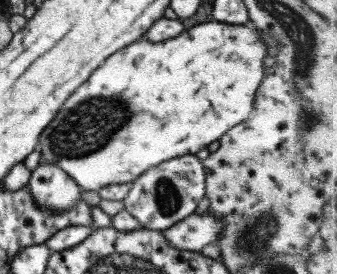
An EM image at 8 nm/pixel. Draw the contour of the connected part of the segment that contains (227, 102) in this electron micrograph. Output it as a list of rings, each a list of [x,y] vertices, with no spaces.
[[[212,20],[194,25],[188,31],[184,31],[172,39],[150,42],[150,40],[141,37],[126,47],[115,51],[64,100],[52,121],[40,132],[37,145],[41,155],[41,163],[57,165],[81,190],[98,192],[102,187],[107,187],[110,184],[132,183],[138,175],[159,163],[168,161],[170,158],[195,154],[199,149],[210,145],[212,141],[219,141],[222,134],[226,133],[232,126],[243,122],[254,109],[252,104],[254,104],[256,89],[260,86],[264,77],[264,70],[266,70],[263,65],[263,57],[267,55],[267,47],[260,38],[259,30],[256,27],[254,29],[248,28],[245,23],[240,25]]]

